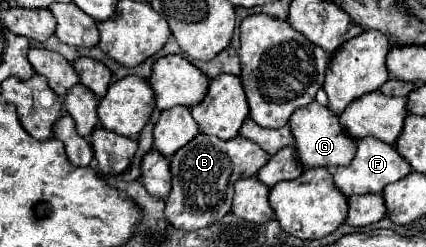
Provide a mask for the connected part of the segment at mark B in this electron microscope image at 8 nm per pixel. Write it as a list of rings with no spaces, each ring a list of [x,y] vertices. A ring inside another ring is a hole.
[[[199,133],[171,159],[173,189],[165,207],[167,221],[183,231],[195,231],[217,223],[223,215],[227,215],[227,211],[231,211],[235,181],[253,177],[267,161],[269,155],[257,143],[243,139],[241,135],[233,137],[231,141],[219,141],[217,137]]]

